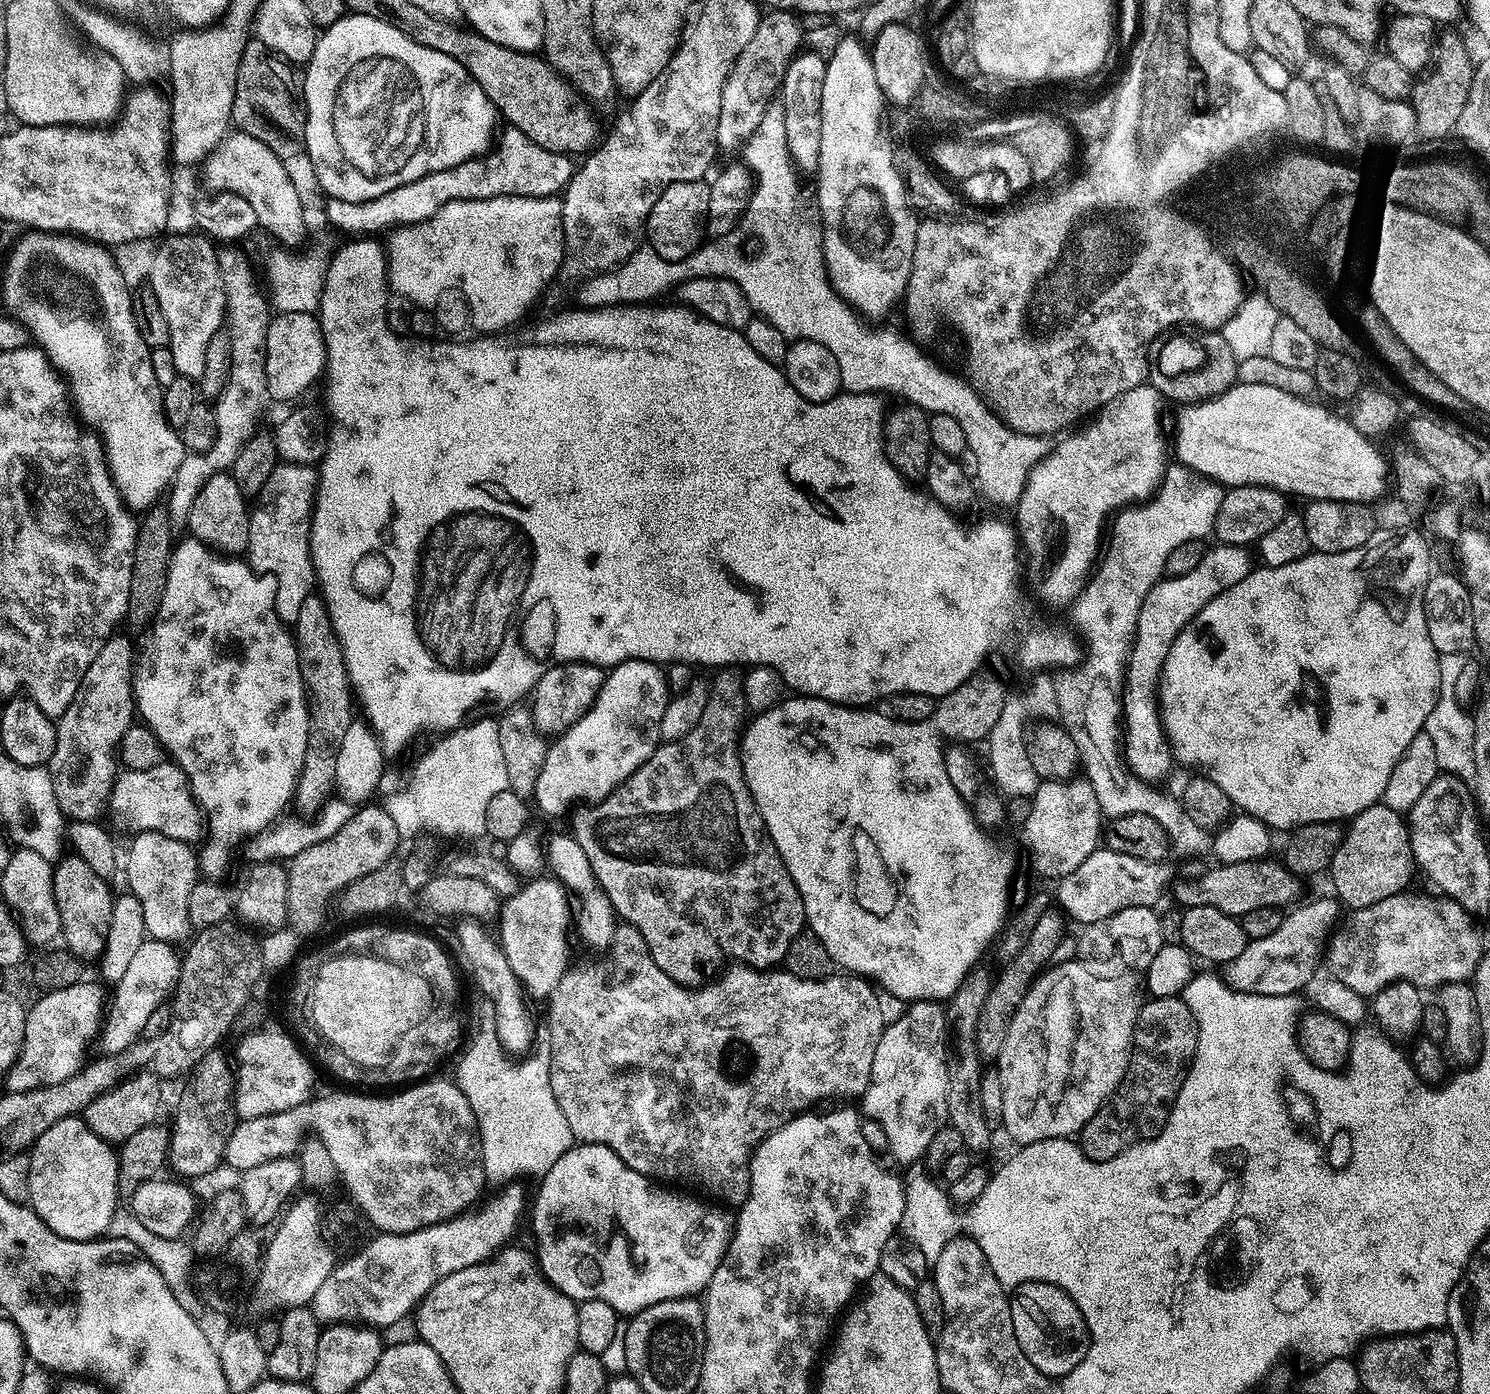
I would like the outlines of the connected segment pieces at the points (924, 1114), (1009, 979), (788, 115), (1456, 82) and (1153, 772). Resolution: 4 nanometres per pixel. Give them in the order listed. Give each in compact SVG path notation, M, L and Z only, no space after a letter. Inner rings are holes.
M917 1000L905 1007L904 1013L896 1022L885 1027L882 1038L878 1042L878 1050L874 1050L872 1077L862 1097L864 1103L862 1112L867 1119L869 1116L880 1127L880 1132L888 1143L889 1154L901 1166L917 1163L927 1150L930 1138L933 1138L948 1120L945 1085L947 1060L950 1057L950 1048L946 1043L949 1036L950 1021L945 1009L939 1003L930 1000Z
M1051 908L1045 911L1034 925L1028 941L1018 956L1003 965L1000 970L1002 972L993 979L985 1004L980 1008L976 1024L976 1050L981 1061L995 1061L1002 1042L1005 1041L1006 1030L1009 1029L1012 1018L1017 1012L1018 1006L1021 1005L1022 998L1031 988L1036 976L1051 963L1055 947L1066 934L1063 919L1065 920L1063 913L1057 909Z
M796 54L789 62L782 85L784 94L784 145L799 173L813 175L818 169L822 118L822 82L824 81L825 57L819 54Z
M1448 36L1440 44L1434 72L1426 80L1413 85L1410 97L1410 103L1416 112L1415 135L1418 138L1420 136L1426 140L1438 140L1448 134L1450 136L1456 125L1461 123L1474 90L1474 68L1471 60L1470 50L1458 37ZM1448 52L1456 52L1460 60L1448 60Z
M1217 543L1216 548L1209 547L1202 562L1190 570L1190 574L1169 576L1160 579L1146 594L1142 610L1138 612L1136 638L1132 644L1132 653L1126 665L1126 691L1122 696L1122 722L1124 720L1128 734L1124 736L1122 755L1131 768L1131 773L1149 782L1156 782L1159 776L1174 768L1172 749L1164 735L1158 707L1158 685L1160 670L1170 654L1170 646L1176 636L1195 618L1222 590L1238 586L1246 574L1250 574L1254 561L1247 547L1239 544Z

